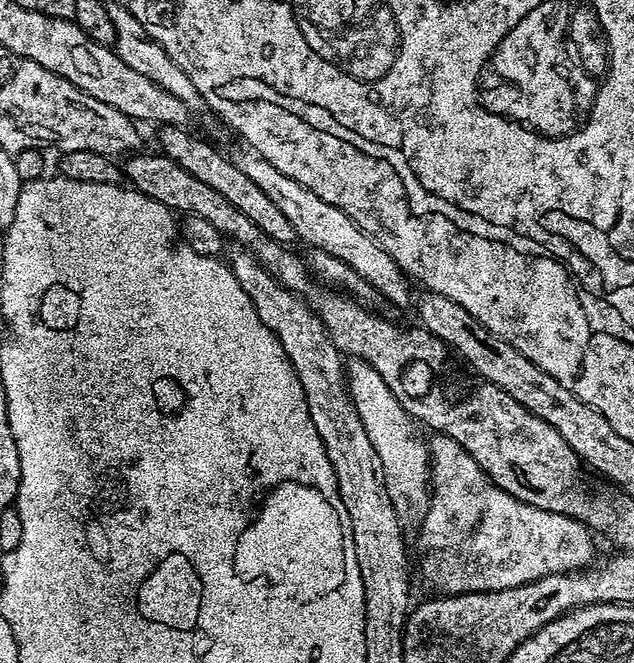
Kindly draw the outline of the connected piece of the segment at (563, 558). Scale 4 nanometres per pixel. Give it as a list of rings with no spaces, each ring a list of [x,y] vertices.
[[[436,434],[427,441],[430,461],[430,495],[420,524],[420,572],[444,594],[497,592],[517,588],[550,574],[578,572],[593,563],[593,533],[575,516],[563,516],[530,506],[504,492],[470,458],[454,438]]]

